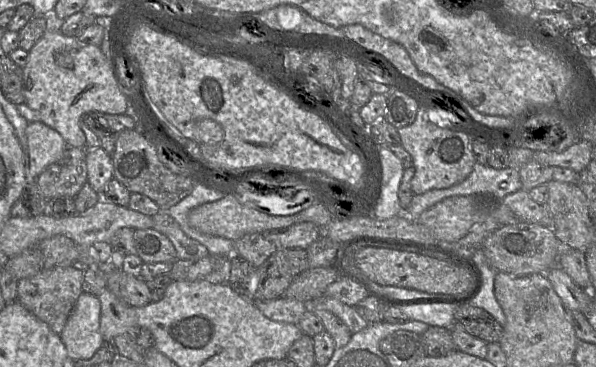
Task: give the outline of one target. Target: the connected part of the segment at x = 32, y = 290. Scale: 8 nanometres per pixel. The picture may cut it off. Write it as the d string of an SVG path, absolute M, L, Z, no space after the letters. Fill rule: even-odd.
M57 266L18 281L17 301L35 317L60 335L82 291L84 269L80 266Z

